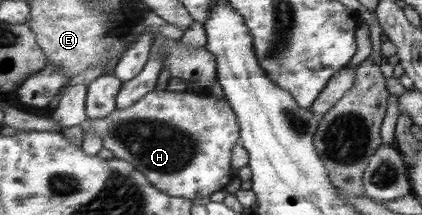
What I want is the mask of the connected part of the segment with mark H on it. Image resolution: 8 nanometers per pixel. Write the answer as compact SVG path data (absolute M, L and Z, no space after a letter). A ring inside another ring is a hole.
M153 90L146 93L137 103L133 104L127 109L116 109L107 117L103 119L88 119L83 123L85 127L85 132L89 130L93 132L96 136L99 136L103 140L103 147L112 151L113 157L117 159L125 159L129 163L134 164L138 169L144 172L145 176L156 185L162 192L166 192L169 195L177 196L178 198L185 199L198 199L202 197L209 197L215 191L221 191L223 187L233 179L233 169L232 169L232 155L233 148L240 143L240 122L237 119L236 112L233 111L232 104L228 100L218 99L216 96L206 94L206 92L200 92L194 94L192 92L176 92L170 90Z

